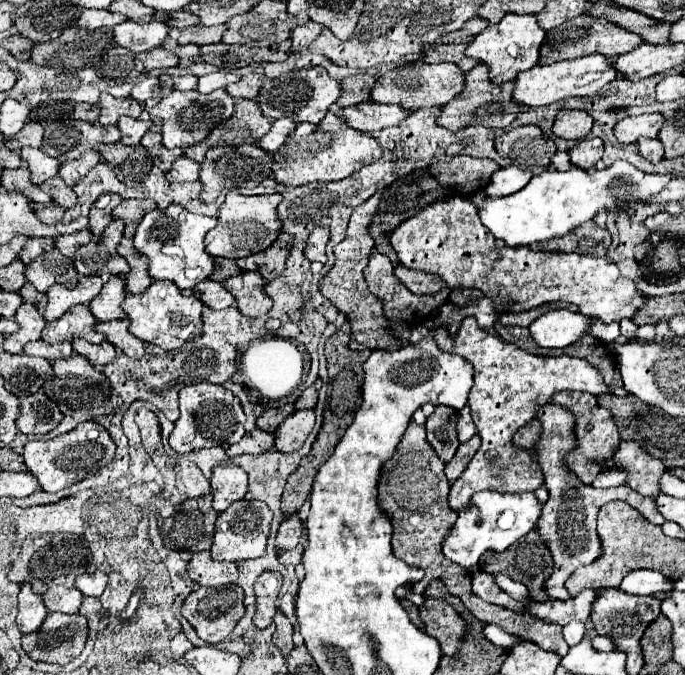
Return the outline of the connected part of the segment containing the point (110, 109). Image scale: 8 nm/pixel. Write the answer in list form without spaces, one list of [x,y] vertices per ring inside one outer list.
[[[100,93],[100,117],[98,117],[98,123],[100,125],[114,125],[118,121],[118,117],[122,115],[128,115],[128,117],[138,117],[142,107],[132,99],[132,97],[126,97],[126,99],[116,99],[112,97],[110,93]]]

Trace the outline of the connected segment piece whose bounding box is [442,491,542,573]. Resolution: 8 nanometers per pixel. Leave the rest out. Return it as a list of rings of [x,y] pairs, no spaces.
[[[480,491],[470,499],[468,509],[458,511],[456,523],[444,537],[442,553],[468,571],[478,571],[478,559],[486,551],[500,553],[508,549],[514,541],[528,535],[540,517],[542,503],[534,493],[498,493],[498,491]]]

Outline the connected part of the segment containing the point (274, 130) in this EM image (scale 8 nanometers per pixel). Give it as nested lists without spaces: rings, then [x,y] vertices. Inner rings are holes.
[[[282,117],[282,119],[276,119],[276,121],[272,121],[272,127],[270,127],[270,131],[256,143],[262,151],[266,151],[266,153],[276,153],[282,145],[284,145],[284,141],[286,141],[286,137],[292,133],[296,129],[296,123],[294,121],[290,121],[288,117]]]

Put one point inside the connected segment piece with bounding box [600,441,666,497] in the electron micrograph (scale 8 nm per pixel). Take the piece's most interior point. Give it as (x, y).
(643, 472)

